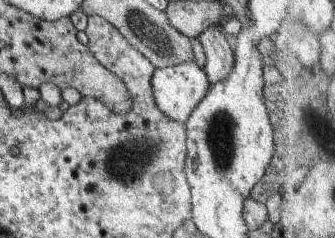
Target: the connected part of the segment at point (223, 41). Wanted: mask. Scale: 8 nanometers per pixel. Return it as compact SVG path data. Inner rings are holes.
M220 26L206 28L198 36L205 53L205 74L209 84L225 80L233 70L234 52Z

